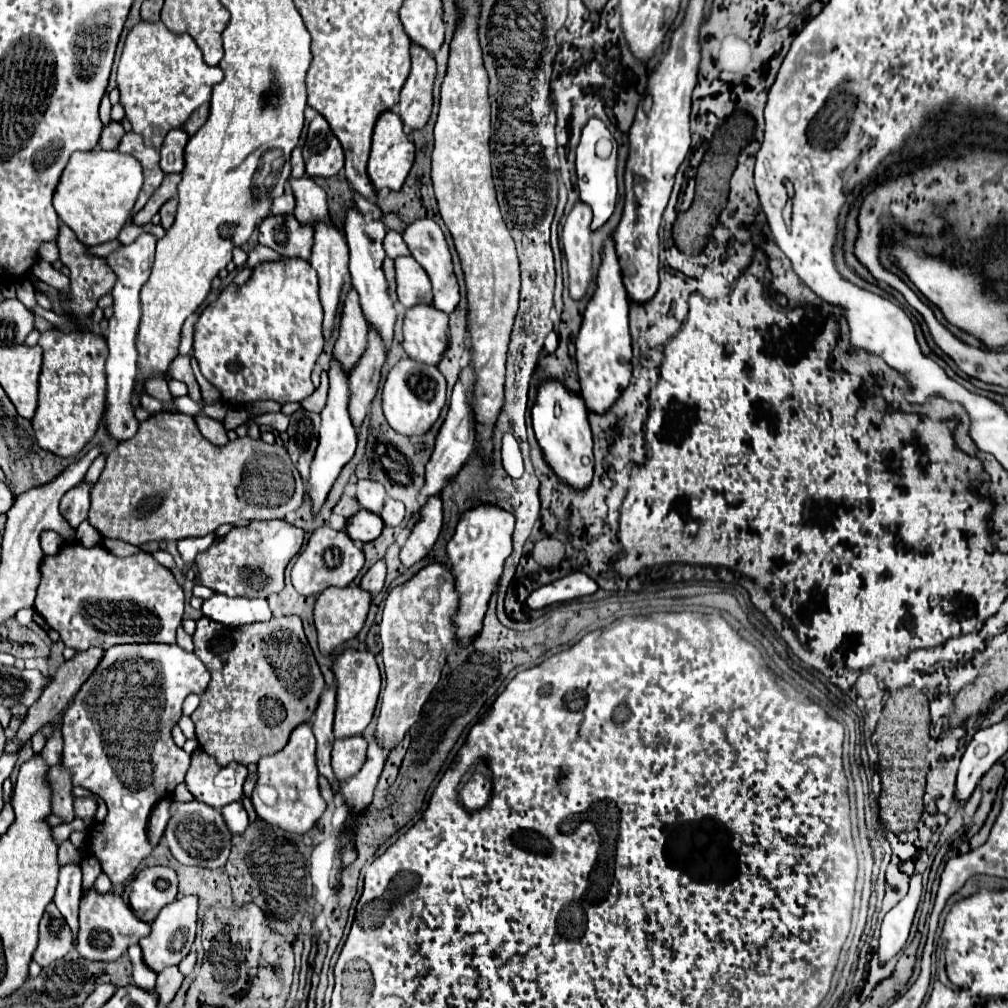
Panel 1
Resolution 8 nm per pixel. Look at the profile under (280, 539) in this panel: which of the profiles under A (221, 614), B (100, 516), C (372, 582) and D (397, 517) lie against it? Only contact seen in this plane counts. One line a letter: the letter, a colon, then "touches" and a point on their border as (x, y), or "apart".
A: touches (242, 596)
B: touches (268, 520)
C: apart
D: apart

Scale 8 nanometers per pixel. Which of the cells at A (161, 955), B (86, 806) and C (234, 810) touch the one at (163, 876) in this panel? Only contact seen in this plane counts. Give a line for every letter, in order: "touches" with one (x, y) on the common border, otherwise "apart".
A: touches (162, 908)
B: apart
C: apart

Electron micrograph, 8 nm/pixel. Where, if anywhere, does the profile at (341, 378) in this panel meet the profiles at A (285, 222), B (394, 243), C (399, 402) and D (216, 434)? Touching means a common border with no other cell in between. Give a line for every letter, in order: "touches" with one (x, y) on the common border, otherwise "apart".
A: apart
B: apart
C: apart
D: apart

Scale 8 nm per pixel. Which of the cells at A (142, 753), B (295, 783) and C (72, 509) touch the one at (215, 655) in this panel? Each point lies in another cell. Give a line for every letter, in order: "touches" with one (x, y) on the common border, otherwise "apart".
A: touches (207, 670)
B: touches (286, 744)
C: apart

